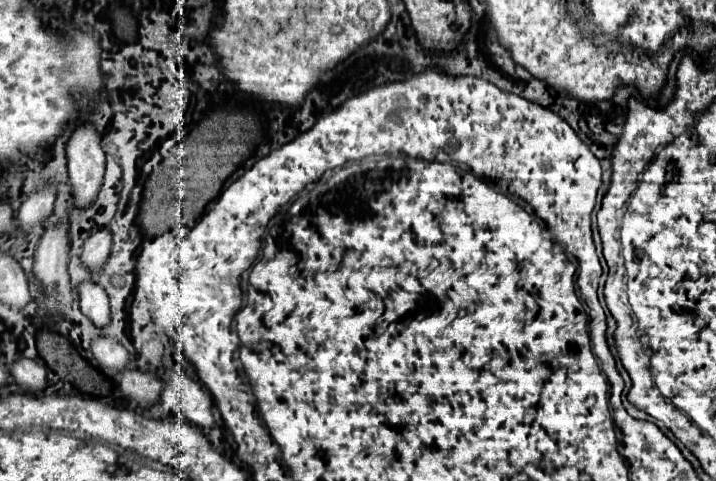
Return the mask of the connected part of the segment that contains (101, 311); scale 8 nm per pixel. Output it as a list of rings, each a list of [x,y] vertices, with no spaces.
[[[89,280],[89,282],[83,282],[77,290],[79,294],[79,306],[81,306],[81,312],[99,328],[99,330],[105,330],[111,322],[111,312],[109,312],[109,298],[105,294],[105,290]]]

